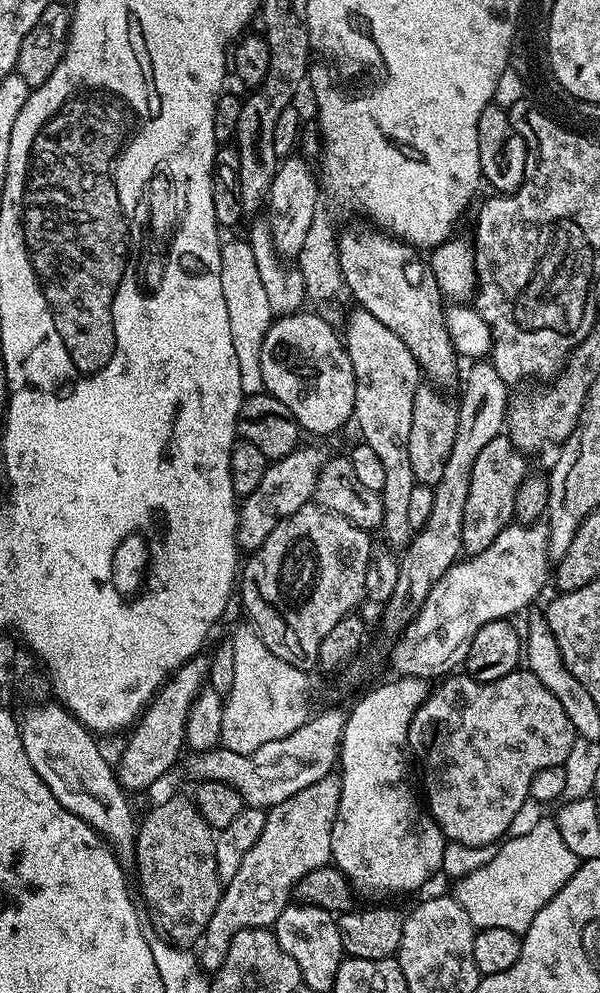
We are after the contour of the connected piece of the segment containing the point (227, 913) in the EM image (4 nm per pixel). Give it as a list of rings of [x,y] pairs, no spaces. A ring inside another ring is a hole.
[[[330,774],[314,782],[314,786],[298,790],[294,798],[286,798],[286,802],[267,809],[268,817],[266,826],[262,826],[262,835],[254,846],[250,846],[246,858],[242,858],[238,874],[227,877],[218,906],[204,928],[198,948],[201,969],[214,974],[222,966],[226,950],[230,950],[230,942],[238,930],[275,925],[304,876],[331,861],[332,831],[341,794],[339,775]]]

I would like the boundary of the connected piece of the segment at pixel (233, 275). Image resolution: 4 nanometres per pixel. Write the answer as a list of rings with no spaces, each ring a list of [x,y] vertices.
[[[246,240],[225,241],[221,245],[220,257],[222,267],[219,277],[222,281],[222,294],[225,295],[229,315],[230,336],[233,339],[234,352],[238,357],[239,373],[242,377],[242,388],[245,395],[259,395],[263,391],[263,372],[261,350],[262,342],[271,331],[270,322],[274,317],[259,277],[258,265],[254,252]]]

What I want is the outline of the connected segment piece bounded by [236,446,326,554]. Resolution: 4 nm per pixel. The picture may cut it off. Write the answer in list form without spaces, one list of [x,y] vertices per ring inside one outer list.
[[[298,446],[280,460],[271,461],[262,482],[258,482],[258,490],[243,497],[239,505],[240,527],[236,529],[236,538],[245,553],[257,552],[262,542],[270,538],[270,530],[274,530],[278,522],[297,512],[303,504],[309,503],[317,495],[320,471],[325,466],[326,455],[320,448],[304,447]]]

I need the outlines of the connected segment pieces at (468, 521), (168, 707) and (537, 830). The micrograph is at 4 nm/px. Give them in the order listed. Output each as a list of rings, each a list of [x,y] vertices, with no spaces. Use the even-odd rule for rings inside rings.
[[[507,434],[496,436],[479,451],[471,471],[469,494],[462,514],[461,542],[465,553],[486,550],[486,546],[502,534],[504,527],[513,523],[519,487],[530,472],[524,460],[527,460],[525,453],[516,448]]]
[[[204,654],[191,656],[181,664],[160,686],[160,691],[153,696],[147,708],[140,713],[134,727],[132,737],[124,748],[118,763],[120,784],[125,792],[135,794],[151,784],[156,784],[176,764],[180,751],[185,751],[185,734],[187,716],[190,714],[192,701],[210,676],[210,660]]]
[[[552,818],[530,825],[517,836],[509,835],[495,851],[482,866],[465,871],[460,885],[454,889],[457,902],[470,914],[477,929],[502,926],[521,934],[527,932],[534,914],[566,886],[582,863],[574,850],[566,846],[566,838],[562,838]]]

